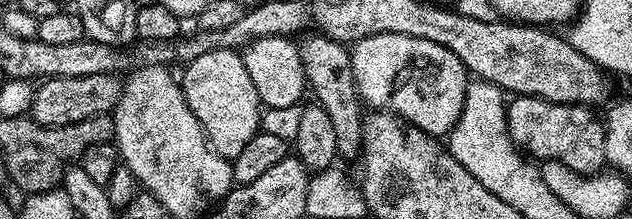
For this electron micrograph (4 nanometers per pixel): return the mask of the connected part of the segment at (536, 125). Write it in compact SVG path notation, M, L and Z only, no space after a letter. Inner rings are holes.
M514 96L506 110L506 131L511 134L538 132L538 152L542 158L558 160L573 172L598 174L594 172L600 171L606 164L606 126L603 117L594 112L597 111L593 107L584 104L557 104L539 96Z

